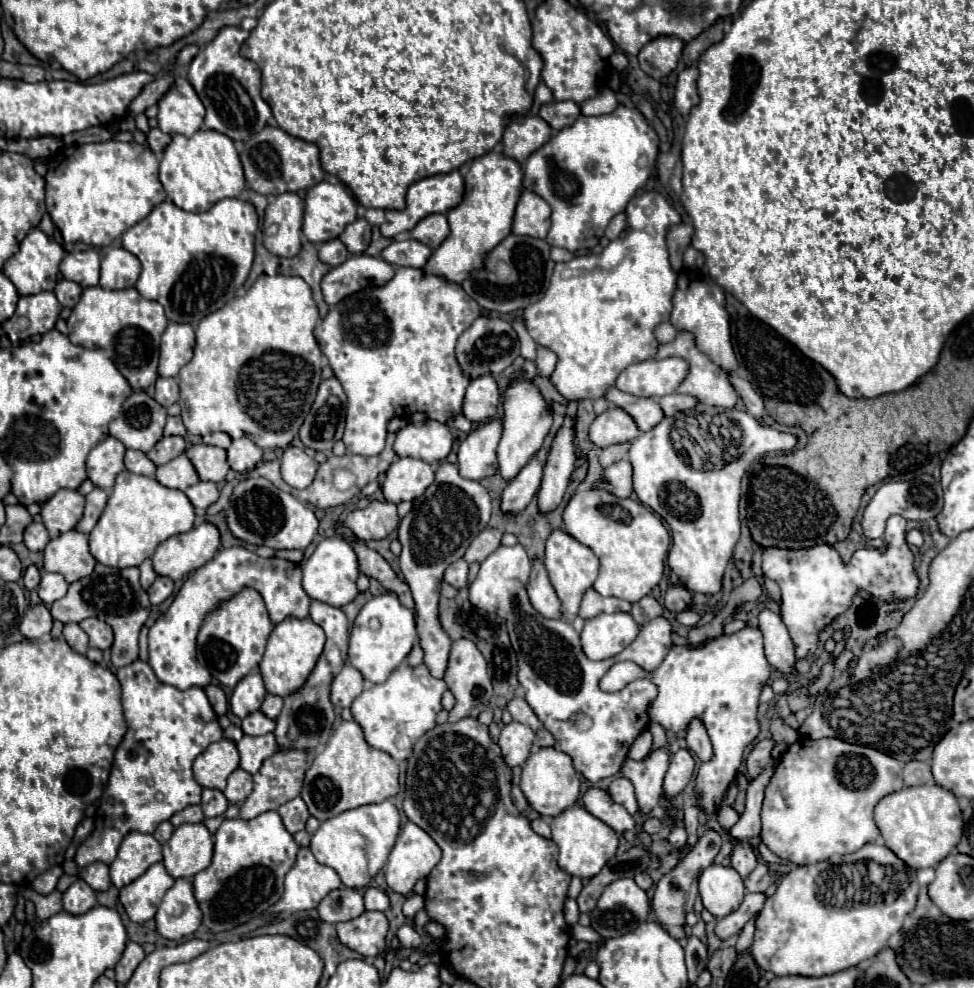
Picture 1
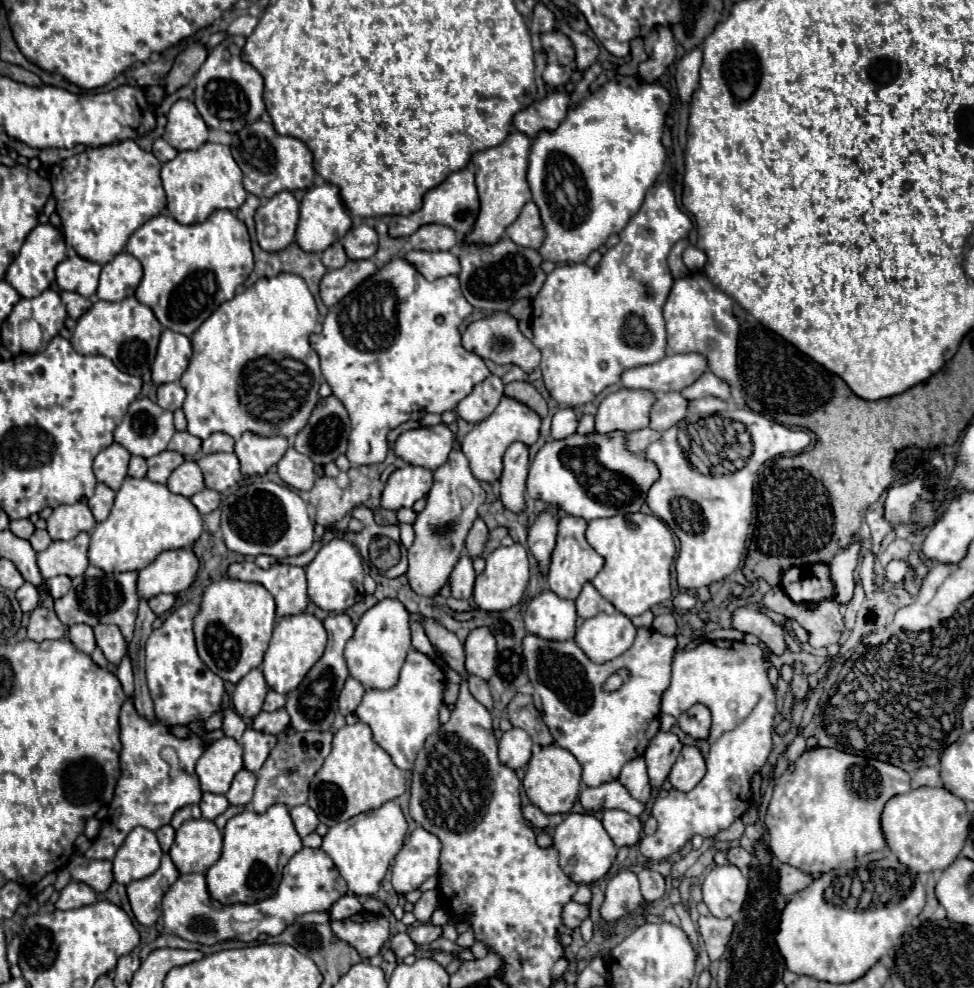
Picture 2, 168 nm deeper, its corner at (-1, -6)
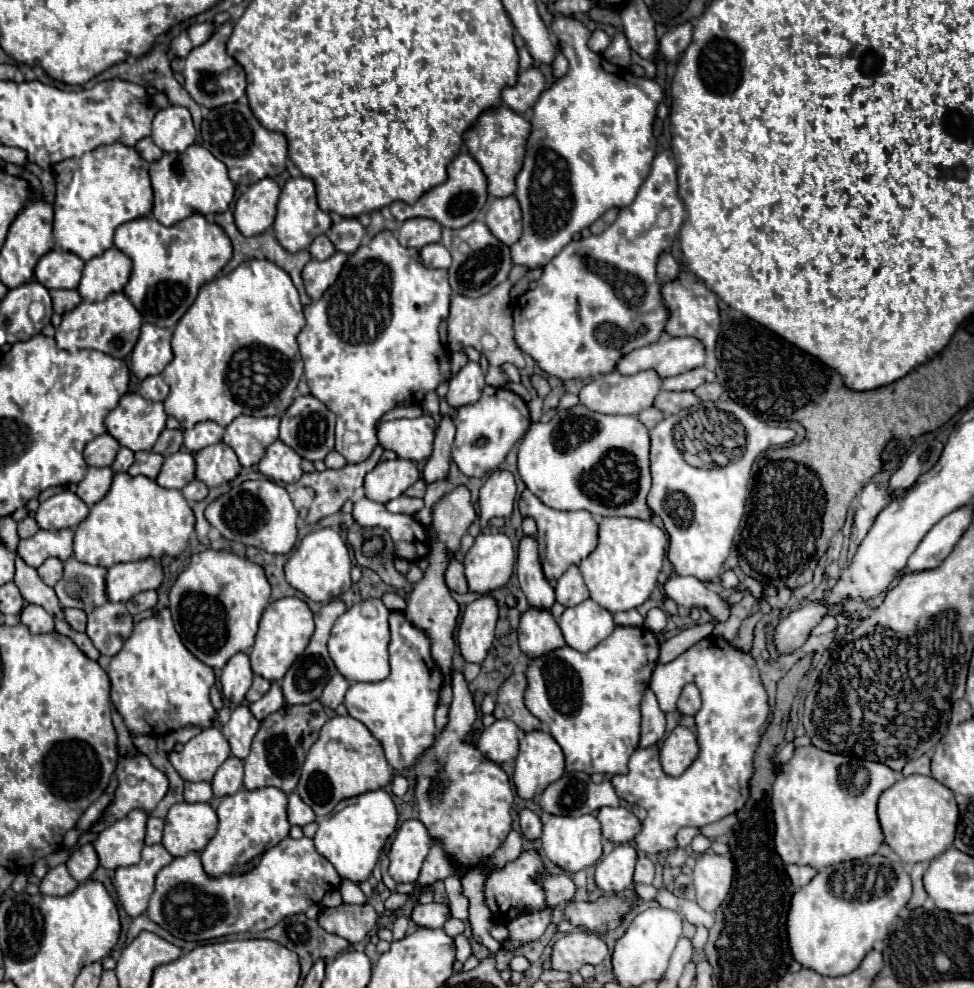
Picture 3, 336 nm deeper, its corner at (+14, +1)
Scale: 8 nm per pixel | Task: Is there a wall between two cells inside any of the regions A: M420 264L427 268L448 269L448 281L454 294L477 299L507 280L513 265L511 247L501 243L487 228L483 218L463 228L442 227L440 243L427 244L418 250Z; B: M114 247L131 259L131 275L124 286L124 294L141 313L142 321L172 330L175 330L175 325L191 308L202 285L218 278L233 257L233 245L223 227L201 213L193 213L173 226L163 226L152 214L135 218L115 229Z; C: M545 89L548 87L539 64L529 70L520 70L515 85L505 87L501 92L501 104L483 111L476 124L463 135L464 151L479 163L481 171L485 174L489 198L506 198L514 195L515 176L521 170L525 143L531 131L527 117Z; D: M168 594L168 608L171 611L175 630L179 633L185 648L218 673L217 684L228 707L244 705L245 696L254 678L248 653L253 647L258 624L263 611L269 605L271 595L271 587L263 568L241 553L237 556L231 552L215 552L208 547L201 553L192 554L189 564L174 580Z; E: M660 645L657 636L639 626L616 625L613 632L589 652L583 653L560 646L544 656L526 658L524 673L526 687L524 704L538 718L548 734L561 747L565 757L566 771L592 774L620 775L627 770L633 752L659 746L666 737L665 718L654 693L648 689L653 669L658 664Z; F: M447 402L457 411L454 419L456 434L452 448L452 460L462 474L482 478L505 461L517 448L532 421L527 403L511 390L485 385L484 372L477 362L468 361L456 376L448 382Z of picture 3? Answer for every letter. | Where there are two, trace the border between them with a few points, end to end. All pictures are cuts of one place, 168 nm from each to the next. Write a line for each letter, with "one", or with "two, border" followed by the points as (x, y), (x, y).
A: two, border (440, 242), (450, 255), (451, 262), (448, 269)
B: one
C: two, border (501, 104), (514, 111), (527, 116)
D: two, border (247, 653), (243, 651), (235, 653), (218, 672)
E: two, border (647, 688), (639, 704), (638, 748)
F: two, border (486, 385), (474, 403), (465, 404), (456, 410)

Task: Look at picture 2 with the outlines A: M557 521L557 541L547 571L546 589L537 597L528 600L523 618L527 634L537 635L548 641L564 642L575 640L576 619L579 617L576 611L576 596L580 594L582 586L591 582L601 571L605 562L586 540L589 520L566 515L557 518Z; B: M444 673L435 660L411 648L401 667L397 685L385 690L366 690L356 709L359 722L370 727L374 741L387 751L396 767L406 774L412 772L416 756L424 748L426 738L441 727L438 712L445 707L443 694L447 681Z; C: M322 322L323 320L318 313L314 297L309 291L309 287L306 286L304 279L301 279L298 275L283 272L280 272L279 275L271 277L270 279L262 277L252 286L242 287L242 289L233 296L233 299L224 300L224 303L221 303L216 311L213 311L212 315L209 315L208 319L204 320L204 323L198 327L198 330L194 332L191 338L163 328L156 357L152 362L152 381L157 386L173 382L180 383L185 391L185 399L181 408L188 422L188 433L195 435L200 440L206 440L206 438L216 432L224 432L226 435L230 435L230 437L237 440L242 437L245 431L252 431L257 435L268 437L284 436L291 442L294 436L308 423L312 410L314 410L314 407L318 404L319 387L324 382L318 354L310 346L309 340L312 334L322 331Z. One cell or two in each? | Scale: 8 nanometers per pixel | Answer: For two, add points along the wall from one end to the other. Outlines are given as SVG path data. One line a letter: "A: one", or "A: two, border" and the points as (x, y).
A: two, border (546, 589), (550, 589), (562, 598), (574, 600)
B: one
C: two, border (191, 338), (191, 357), (187, 367), (179, 377), (179, 381)

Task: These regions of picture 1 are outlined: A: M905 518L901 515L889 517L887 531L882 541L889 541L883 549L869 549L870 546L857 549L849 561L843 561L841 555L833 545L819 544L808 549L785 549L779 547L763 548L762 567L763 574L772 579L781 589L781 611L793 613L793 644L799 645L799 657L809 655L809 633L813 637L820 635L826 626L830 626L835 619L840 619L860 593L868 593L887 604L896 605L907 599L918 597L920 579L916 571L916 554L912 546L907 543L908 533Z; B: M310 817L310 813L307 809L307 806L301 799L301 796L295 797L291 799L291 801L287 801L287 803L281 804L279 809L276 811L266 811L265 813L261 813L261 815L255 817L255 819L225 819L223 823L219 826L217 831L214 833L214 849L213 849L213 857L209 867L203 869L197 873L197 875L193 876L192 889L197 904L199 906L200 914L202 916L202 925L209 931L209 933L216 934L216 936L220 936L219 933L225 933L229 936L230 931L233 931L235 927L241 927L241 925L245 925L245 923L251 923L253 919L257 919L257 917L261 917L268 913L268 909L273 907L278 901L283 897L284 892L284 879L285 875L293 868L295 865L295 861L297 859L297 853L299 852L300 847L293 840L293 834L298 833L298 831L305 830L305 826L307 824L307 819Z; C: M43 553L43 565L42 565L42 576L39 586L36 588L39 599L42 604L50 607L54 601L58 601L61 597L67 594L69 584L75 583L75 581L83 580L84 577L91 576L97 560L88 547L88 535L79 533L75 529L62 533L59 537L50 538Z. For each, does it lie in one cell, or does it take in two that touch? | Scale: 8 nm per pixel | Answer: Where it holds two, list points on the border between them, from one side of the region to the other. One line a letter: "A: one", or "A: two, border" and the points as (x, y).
A: one
B: two, border (276, 809), (282, 825), (292, 834)
C: two, border (43, 571), (58, 572), (68, 584)

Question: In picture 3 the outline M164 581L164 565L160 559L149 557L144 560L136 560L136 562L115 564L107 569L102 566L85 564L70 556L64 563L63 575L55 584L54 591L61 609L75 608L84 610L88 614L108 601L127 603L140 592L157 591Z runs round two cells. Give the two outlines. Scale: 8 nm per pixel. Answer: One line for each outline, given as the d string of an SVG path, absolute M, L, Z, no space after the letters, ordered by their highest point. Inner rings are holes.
M70 556L64 563L63 575L54 586L54 591L59 605L61 605L61 609L75 608L84 610L88 614L93 609L101 607L102 604L106 604L109 601L109 597L107 597L106 579L107 568L85 564L77 560L77 558Z
M152 557L115 564L107 569L107 597L110 602L127 603L133 596L155 590L165 581L164 565Z

